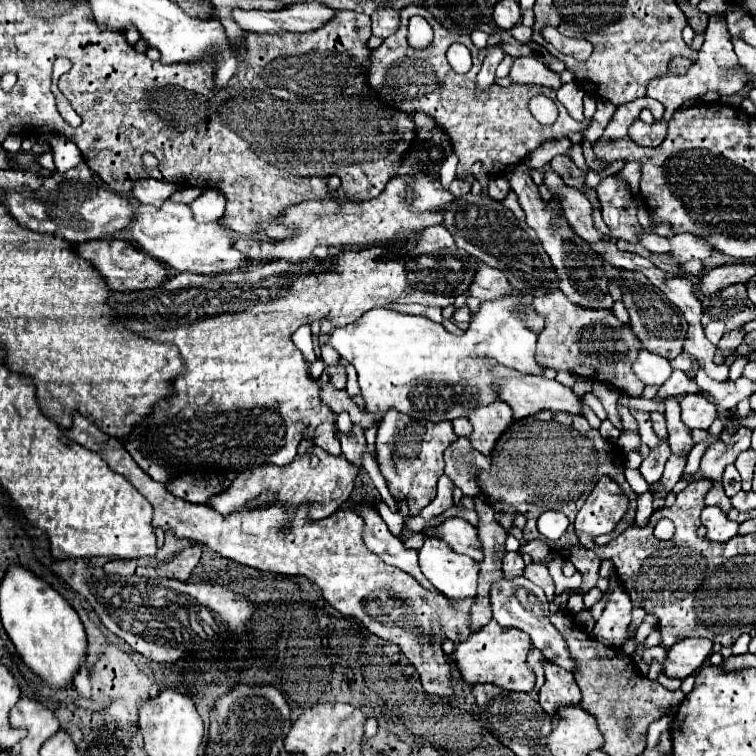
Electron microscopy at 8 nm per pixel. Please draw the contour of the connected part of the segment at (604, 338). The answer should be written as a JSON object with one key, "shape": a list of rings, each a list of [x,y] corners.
{"shape":[[[558,289],[536,297],[534,307],[546,319],[546,327],[538,335],[536,349],[536,361],[540,361],[542,367],[570,371],[588,381],[612,381],[616,389],[630,393],[630,397],[642,397],[644,383],[632,371],[632,363],[636,361],[642,343],[628,323],[622,323],[614,317],[612,309],[588,311],[584,307],[572,307],[568,297]]]}

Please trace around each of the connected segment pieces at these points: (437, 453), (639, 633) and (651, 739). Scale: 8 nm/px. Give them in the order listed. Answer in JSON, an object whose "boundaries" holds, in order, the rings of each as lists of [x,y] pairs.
{"boundaries":[[[[390,409],[380,425],[376,435],[376,459],[380,473],[386,479],[390,495],[396,503],[408,503],[408,515],[416,517],[420,511],[432,503],[436,497],[438,477],[444,473],[444,451],[458,439],[450,421],[430,423],[430,421],[414,421],[408,415]]],[[[647,614],[636,630],[635,640],[643,642],[654,630],[656,630],[656,618],[653,615]]],[[[662,716],[650,724],[647,731],[646,748],[652,749],[656,746],[660,735],[666,730],[670,730],[673,718],[673,716]]]]}

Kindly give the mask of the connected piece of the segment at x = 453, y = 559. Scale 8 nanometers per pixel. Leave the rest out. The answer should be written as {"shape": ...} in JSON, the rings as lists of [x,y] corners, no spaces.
{"shape":[[[426,539],[418,551],[420,567],[426,579],[448,599],[476,597],[478,563],[468,555],[458,555],[440,539]]]}

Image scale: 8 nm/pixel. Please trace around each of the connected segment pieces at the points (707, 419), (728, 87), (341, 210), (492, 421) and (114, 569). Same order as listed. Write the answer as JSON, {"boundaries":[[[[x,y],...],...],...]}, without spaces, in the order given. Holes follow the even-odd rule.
{"boundaries":[[[[682,395],[678,397],[678,403],[682,407],[682,421],[690,429],[706,429],[716,419],[714,405],[702,397],[702,395]]],[[[710,13],[708,27],[704,33],[704,45],[698,51],[698,59],[692,63],[688,73],[684,77],[664,75],[664,77],[652,79],[652,83],[648,85],[648,97],[654,97],[664,105],[665,112],[661,121],[669,122],[672,113],[678,107],[682,107],[688,99],[702,97],[708,91],[718,91],[720,95],[732,95],[732,93],[738,93],[746,83],[748,79],[738,71],[738,59],[726,29],[726,13]]],[[[434,169],[418,171],[416,175],[396,175],[380,197],[362,201],[362,203],[348,203],[348,201],[304,201],[294,205],[286,211],[286,217],[280,217],[280,223],[292,225],[296,229],[296,237],[286,241],[258,241],[258,239],[239,239],[234,247],[244,253],[254,263],[266,263],[272,259],[286,259],[290,263],[298,263],[312,255],[316,245],[326,247],[344,247],[344,245],[360,245],[370,247],[376,243],[388,243],[398,237],[398,241],[406,241],[412,231],[424,231],[424,227],[440,225],[442,211],[448,203],[454,201],[454,195],[440,185],[440,173]],[[412,189],[412,203],[406,205],[406,191]]],[[[494,401],[486,407],[476,407],[468,419],[474,427],[474,433],[470,435],[472,447],[488,457],[500,435],[512,425],[514,415],[504,401]]],[[[110,561],[104,565],[104,571],[110,575],[110,573],[118,573],[118,575],[134,575],[134,567],[140,565],[142,561]]]]}

